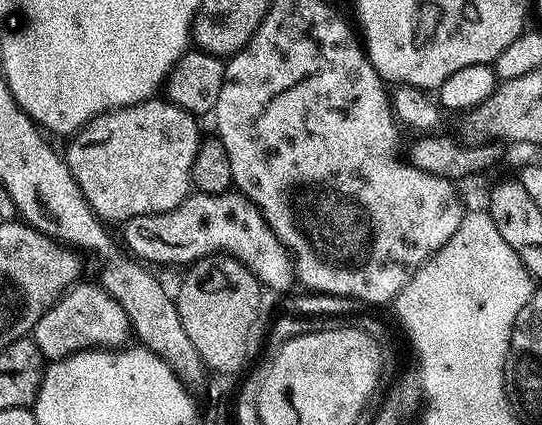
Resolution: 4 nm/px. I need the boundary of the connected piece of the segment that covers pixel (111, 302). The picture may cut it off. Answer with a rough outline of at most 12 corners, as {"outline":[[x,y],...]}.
{"outline":[[96,282],[70,287],[33,326],[46,360],[121,349],[123,305]]}

